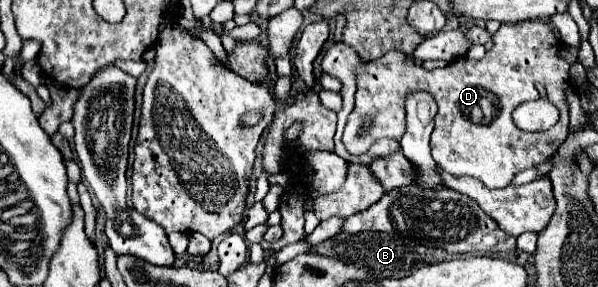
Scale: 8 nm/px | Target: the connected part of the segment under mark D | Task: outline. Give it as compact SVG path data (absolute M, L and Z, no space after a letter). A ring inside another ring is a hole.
M526 20L520 24L502 24L500 30L494 34L494 48L488 50L486 56L478 62L468 56L462 56L444 68L426 70L426 68L414 64L412 54L406 54L402 50L390 50L382 58L370 60L364 68L358 70L356 104L354 104L354 110L348 116L348 122L344 128L344 146L350 154L360 156L380 138L400 140L404 136L404 116L406 116L404 102L406 102L408 92L426 90L426 92L434 94L434 100L438 104L438 114L434 118L434 132L430 138L432 156L438 162L438 166L456 178L474 176L486 188L492 188L492 190L506 188L510 184L510 180L514 178L514 174L548 160L552 156L552 150L556 150L556 146L560 146L560 142L568 134L568 106L566 106L566 98L564 98L564 84L568 80L570 64L558 58L558 50L560 50L560 44L554 38L552 26L542 20ZM536 84L546 86L546 100L550 100L560 110L560 120L544 132L514 130L514 122L512 122L514 108L522 102L540 98ZM364 116L374 118L372 132L366 138L358 138L358 126L362 124Z

